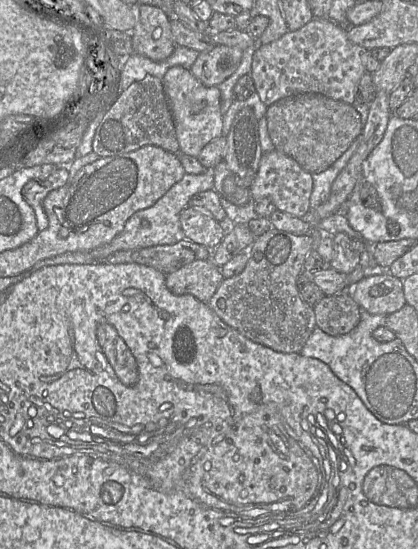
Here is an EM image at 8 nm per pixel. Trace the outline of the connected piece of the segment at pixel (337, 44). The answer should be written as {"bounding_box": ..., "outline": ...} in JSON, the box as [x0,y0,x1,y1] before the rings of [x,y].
{"bounding_box":[250,18,370,107],"outline":[[[313,18],[302,28],[259,46],[253,55],[250,75],[261,101],[268,107],[290,96],[316,93],[353,104],[370,51],[351,43],[346,28],[328,18]]]}

